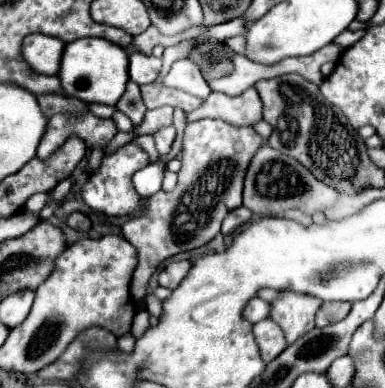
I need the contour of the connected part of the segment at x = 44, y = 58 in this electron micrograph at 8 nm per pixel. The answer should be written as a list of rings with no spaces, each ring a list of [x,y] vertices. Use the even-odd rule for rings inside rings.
[[[30,34],[24,38],[22,44],[24,60],[36,74],[42,76],[58,74],[62,50],[64,50],[64,42],[44,34]]]

